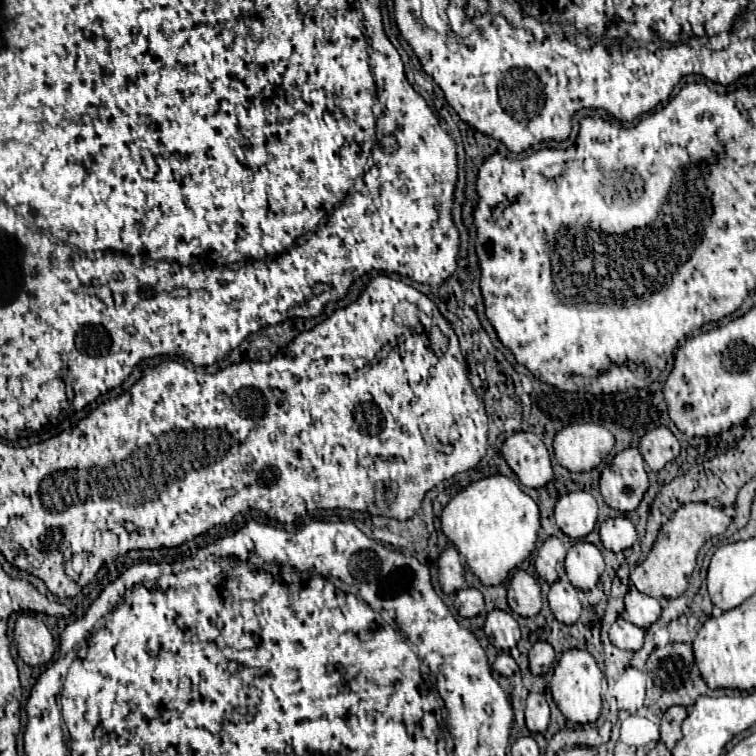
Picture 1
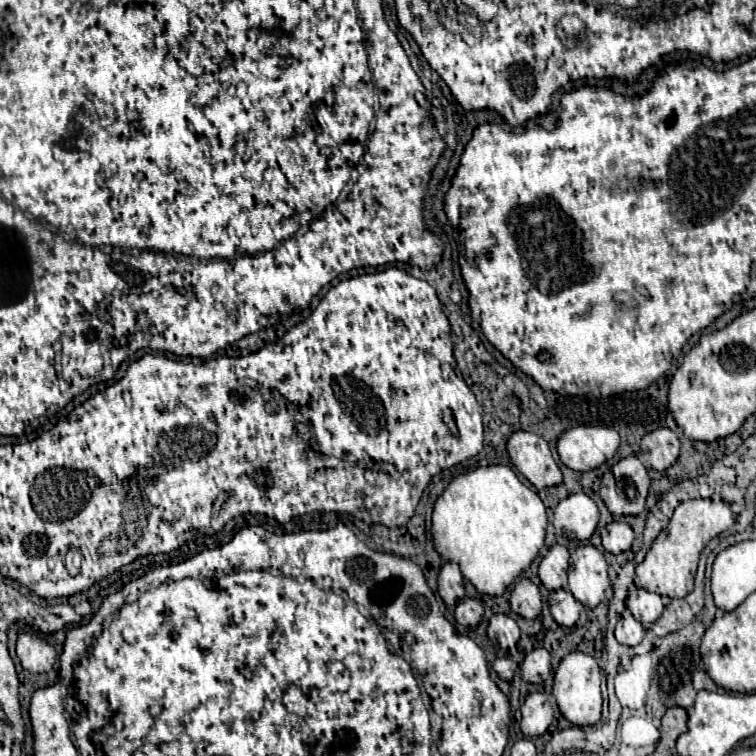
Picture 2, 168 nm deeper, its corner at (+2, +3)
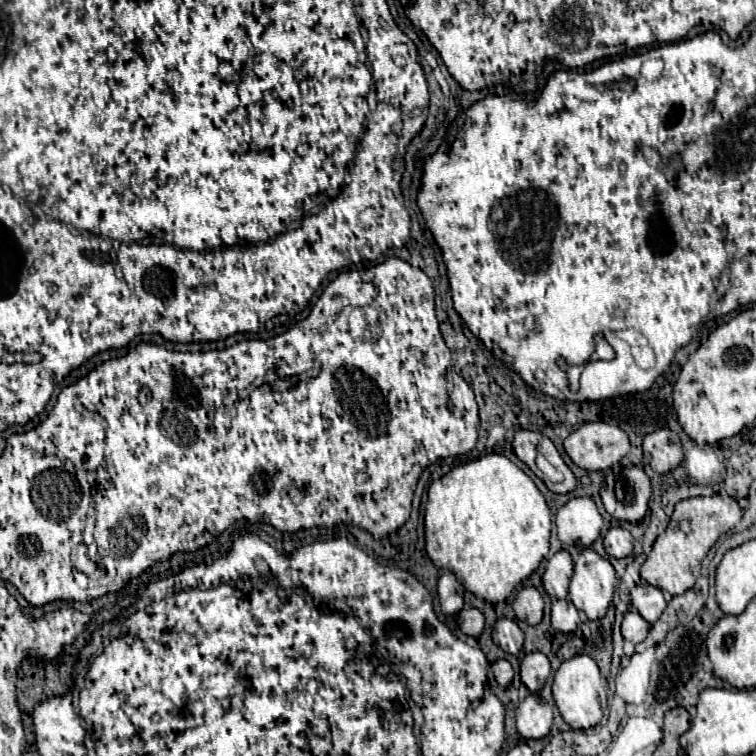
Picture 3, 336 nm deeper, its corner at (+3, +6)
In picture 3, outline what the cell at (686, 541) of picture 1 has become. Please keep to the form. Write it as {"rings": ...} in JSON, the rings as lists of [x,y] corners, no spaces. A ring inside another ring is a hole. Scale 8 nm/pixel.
{"rings":[[[729,495],[691,497],[677,503],[671,515],[669,527],[665,529],[665,533],[657,537],[647,561],[641,567],[641,577],[649,585],[659,587],[661,591],[669,591],[671,595],[683,595],[687,589],[695,585],[701,571],[701,561],[709,553],[709,549],[715,545],[719,535],[735,529],[741,517],[743,517],[743,509]]]}

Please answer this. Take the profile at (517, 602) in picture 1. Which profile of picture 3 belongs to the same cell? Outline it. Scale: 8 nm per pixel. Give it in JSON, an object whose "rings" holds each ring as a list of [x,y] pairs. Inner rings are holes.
{"rings":[[[525,587],[517,593],[513,601],[513,611],[519,621],[527,625],[537,625],[543,619],[543,597],[535,587]]]}

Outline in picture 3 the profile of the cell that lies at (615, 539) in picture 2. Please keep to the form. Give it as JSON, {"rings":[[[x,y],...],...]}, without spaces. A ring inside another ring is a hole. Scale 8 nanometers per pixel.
{"rings":[[[613,527],[607,531],[605,539],[605,551],[615,557],[615,559],[621,559],[621,557],[629,557],[631,551],[633,551],[633,537],[627,529],[623,527]]]}

